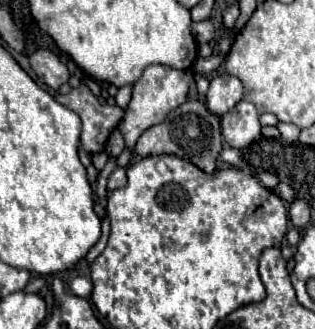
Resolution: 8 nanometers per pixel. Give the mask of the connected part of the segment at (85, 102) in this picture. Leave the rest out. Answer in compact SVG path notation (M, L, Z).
M79 84L69 94L57 92L55 98L81 118L81 148L89 154L99 154L105 150L111 132L125 116L123 108L101 104L87 88L87 84Z

